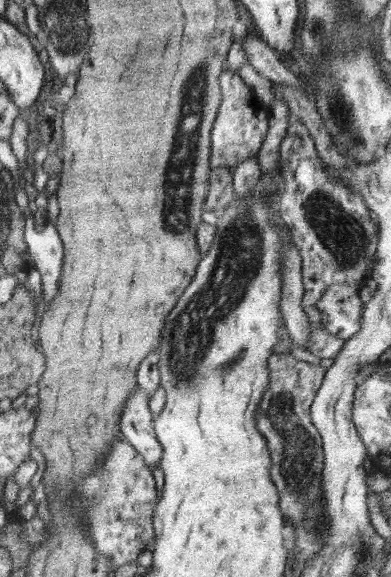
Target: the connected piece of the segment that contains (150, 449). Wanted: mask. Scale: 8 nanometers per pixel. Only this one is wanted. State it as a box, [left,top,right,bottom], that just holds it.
[121,385,163,470]

